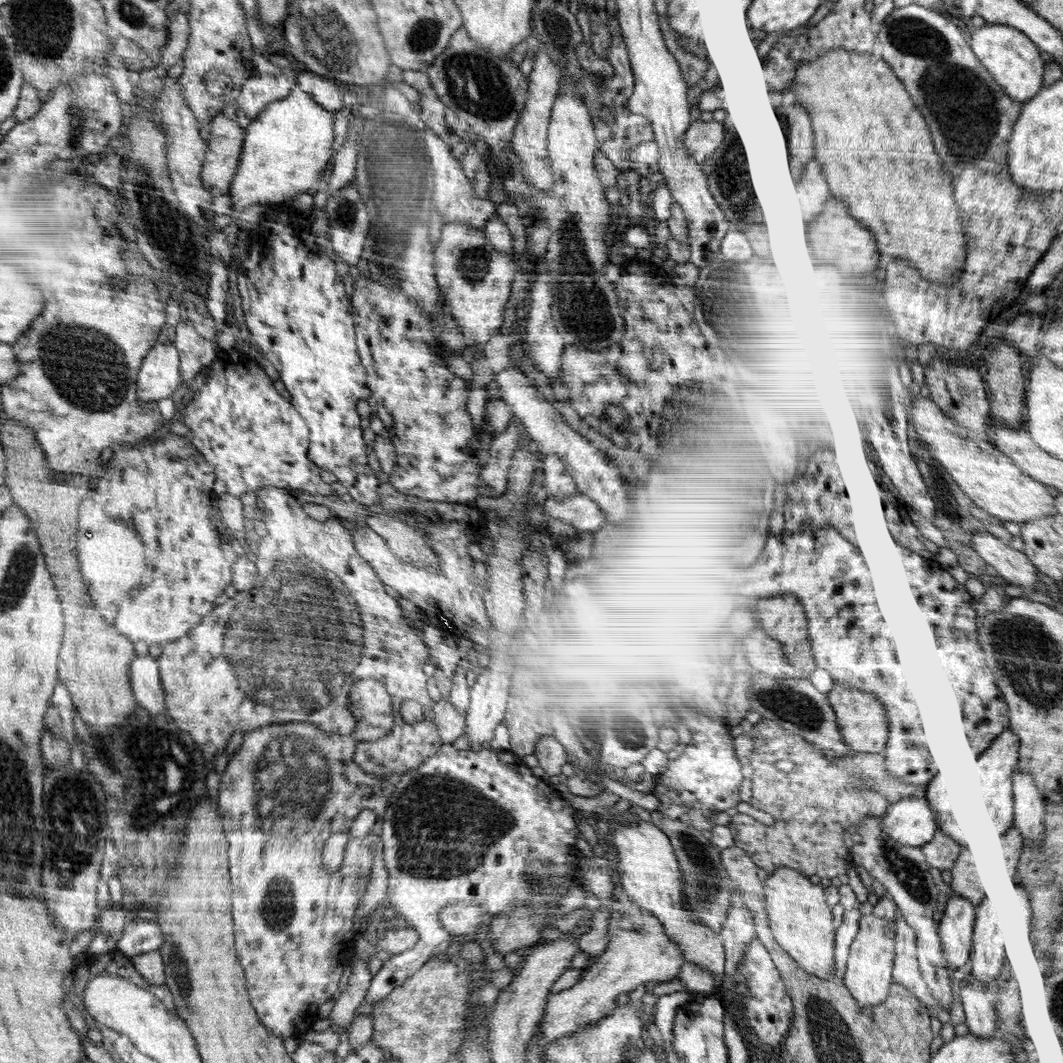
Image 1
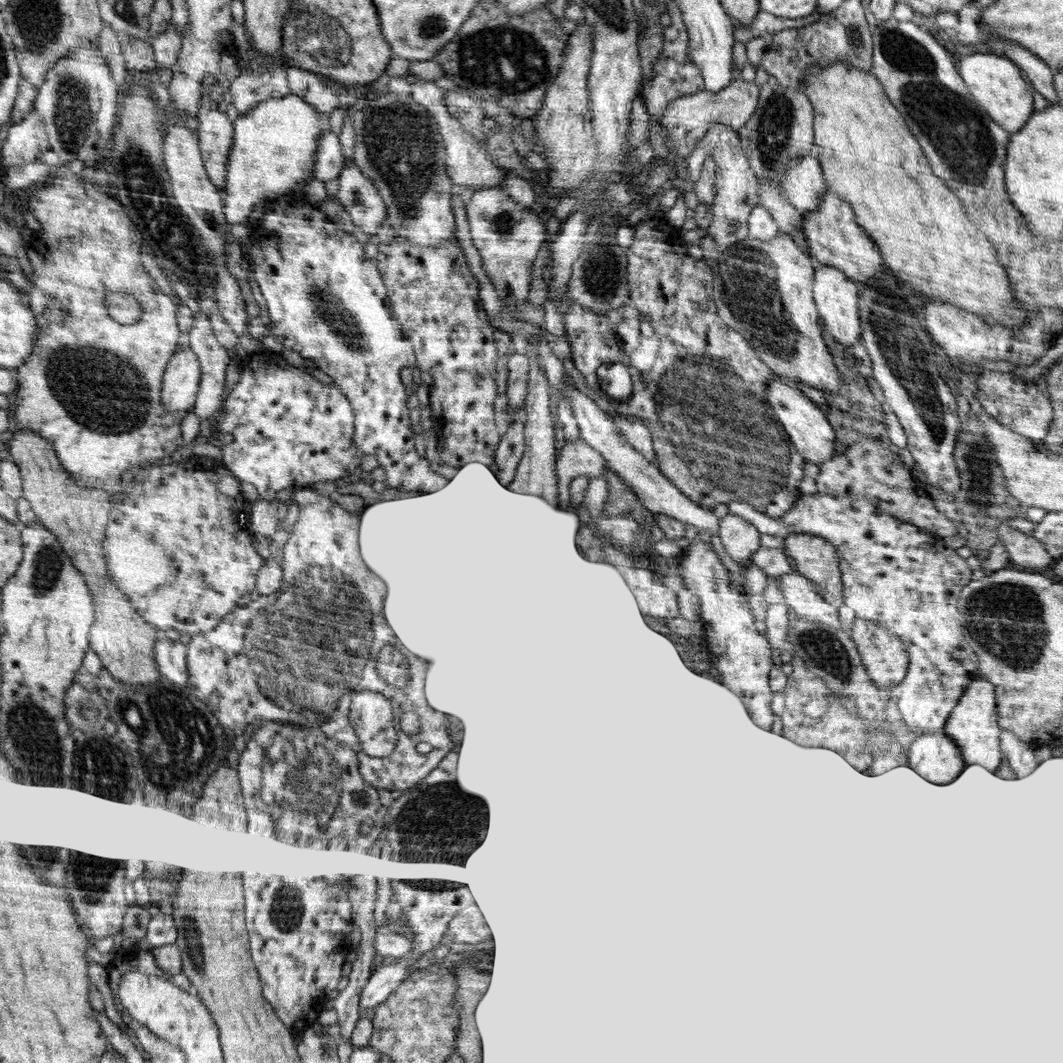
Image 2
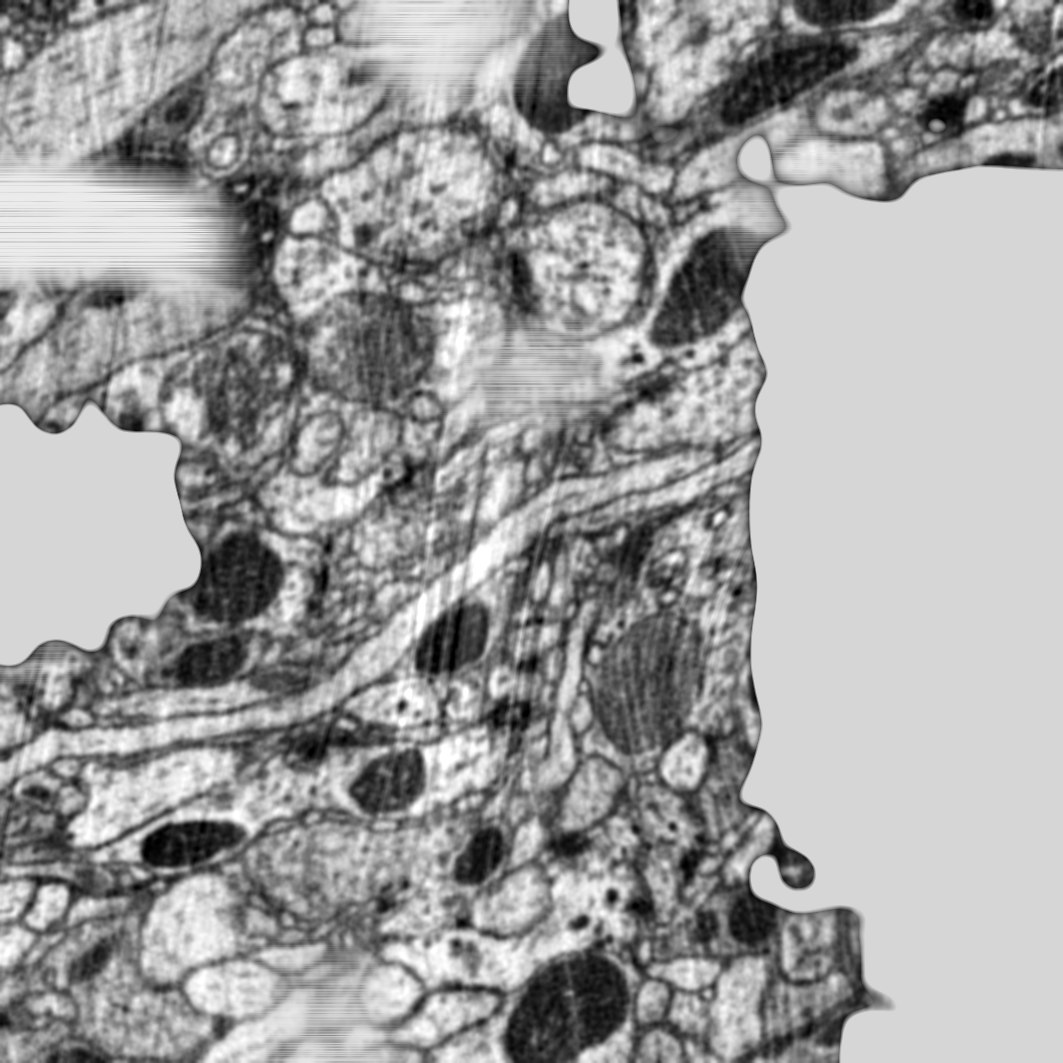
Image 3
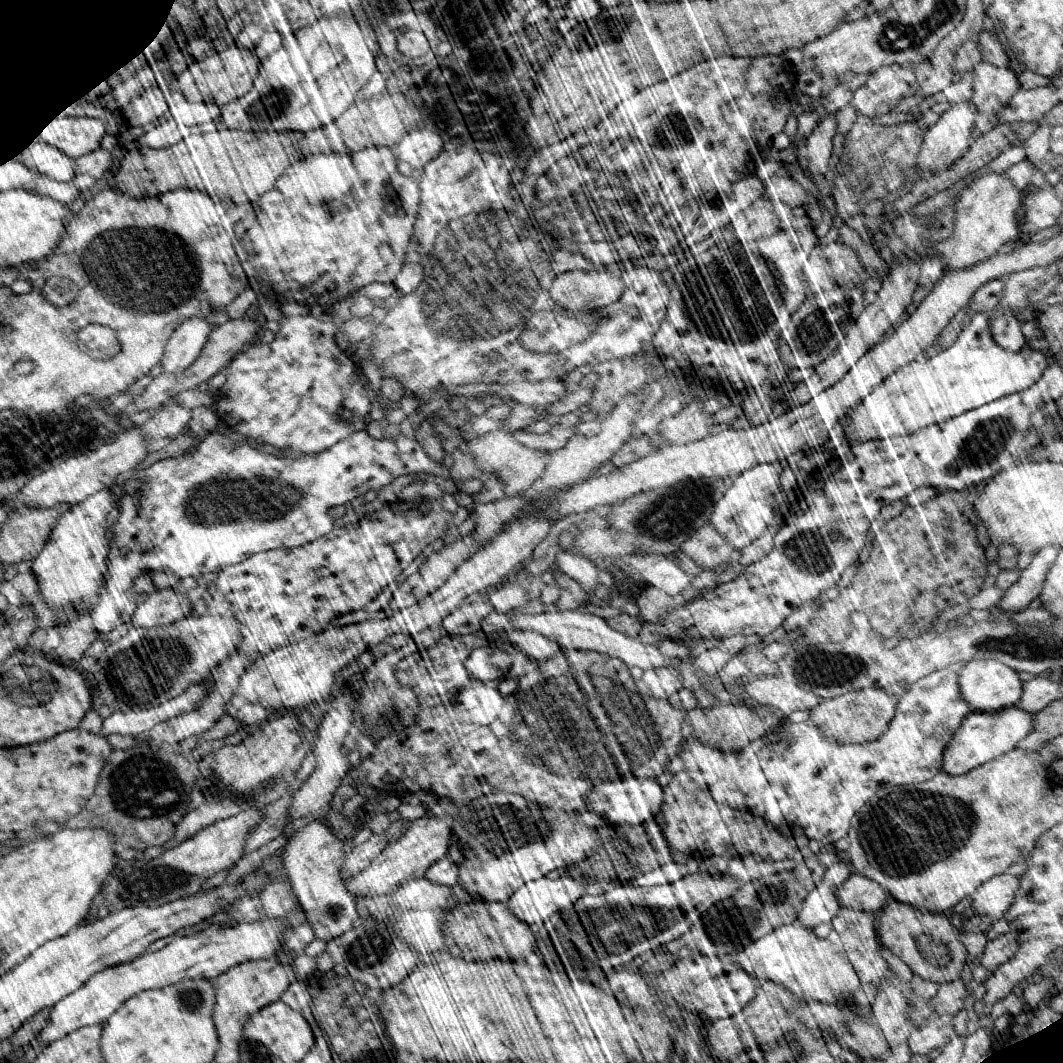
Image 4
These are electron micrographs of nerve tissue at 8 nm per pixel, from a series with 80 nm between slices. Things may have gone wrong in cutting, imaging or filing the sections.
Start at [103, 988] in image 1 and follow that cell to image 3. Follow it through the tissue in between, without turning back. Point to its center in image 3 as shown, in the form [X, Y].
[32, 309]

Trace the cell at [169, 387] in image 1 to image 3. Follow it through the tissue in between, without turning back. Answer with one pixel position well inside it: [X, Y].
[620, 165]

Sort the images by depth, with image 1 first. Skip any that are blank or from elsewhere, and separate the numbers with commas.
1, 2, 4, 3

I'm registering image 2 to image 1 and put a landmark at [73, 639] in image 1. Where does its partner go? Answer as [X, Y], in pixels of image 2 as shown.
[103, 624]

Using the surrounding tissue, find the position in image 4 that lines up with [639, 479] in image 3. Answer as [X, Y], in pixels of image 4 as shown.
[442, 569]

